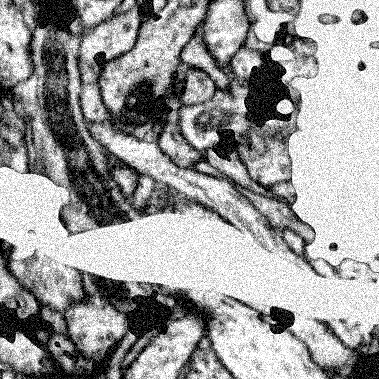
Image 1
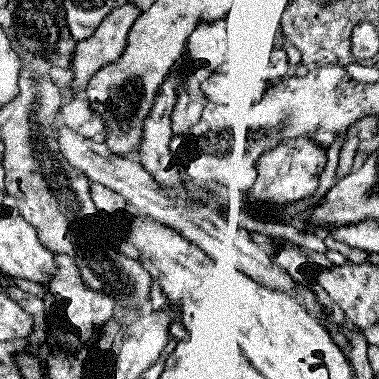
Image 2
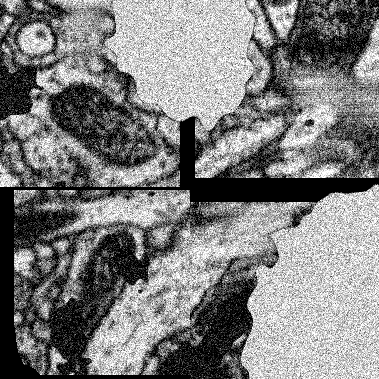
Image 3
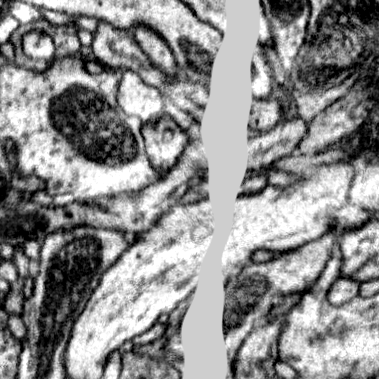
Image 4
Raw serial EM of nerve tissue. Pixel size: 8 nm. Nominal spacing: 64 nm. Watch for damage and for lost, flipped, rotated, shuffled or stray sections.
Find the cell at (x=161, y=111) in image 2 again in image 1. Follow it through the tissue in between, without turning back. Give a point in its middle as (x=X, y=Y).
(x=174, y=146)

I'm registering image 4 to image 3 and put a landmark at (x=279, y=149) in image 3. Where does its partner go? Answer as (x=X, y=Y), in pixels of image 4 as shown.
(x=286, y=161)

